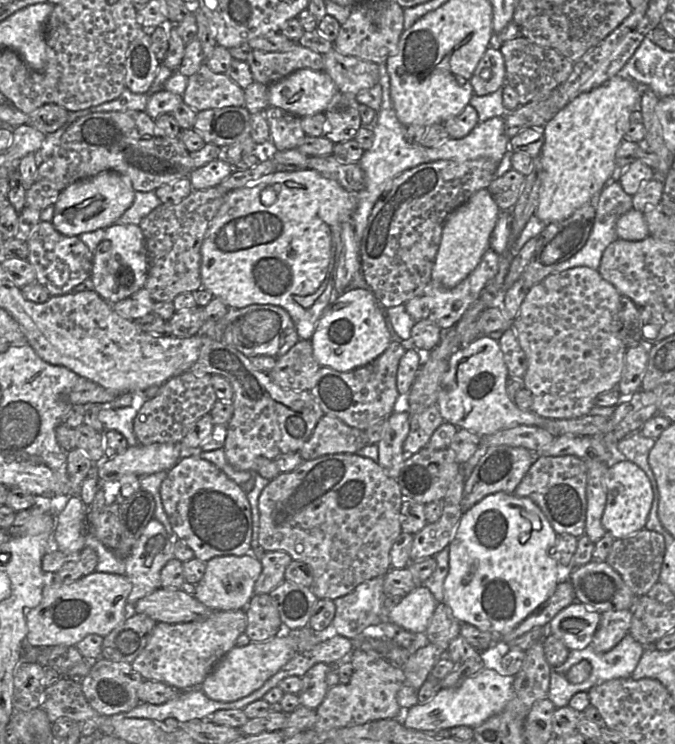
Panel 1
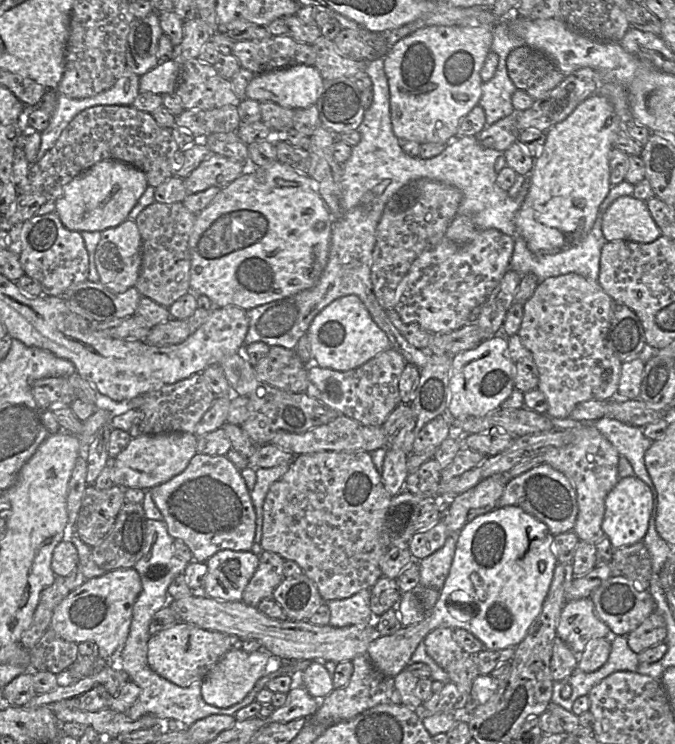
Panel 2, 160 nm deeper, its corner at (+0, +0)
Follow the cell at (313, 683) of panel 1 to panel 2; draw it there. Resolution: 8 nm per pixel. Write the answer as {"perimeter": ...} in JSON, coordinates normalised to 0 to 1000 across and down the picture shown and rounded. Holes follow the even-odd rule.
{"perimeter":[[[444,905],[434,910],[431,927],[427,930],[424,946],[409,952],[394,966],[394,973],[412,970],[424,972],[446,964],[461,965],[470,956],[476,941],[462,937],[446,918]]]}

